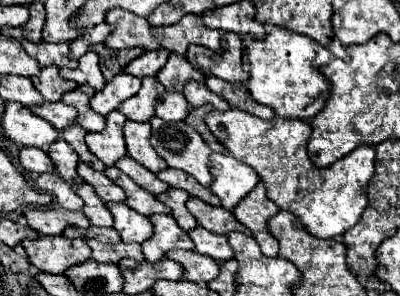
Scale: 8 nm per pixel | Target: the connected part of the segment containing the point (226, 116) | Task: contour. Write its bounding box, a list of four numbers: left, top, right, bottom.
[206,108,374,238]

